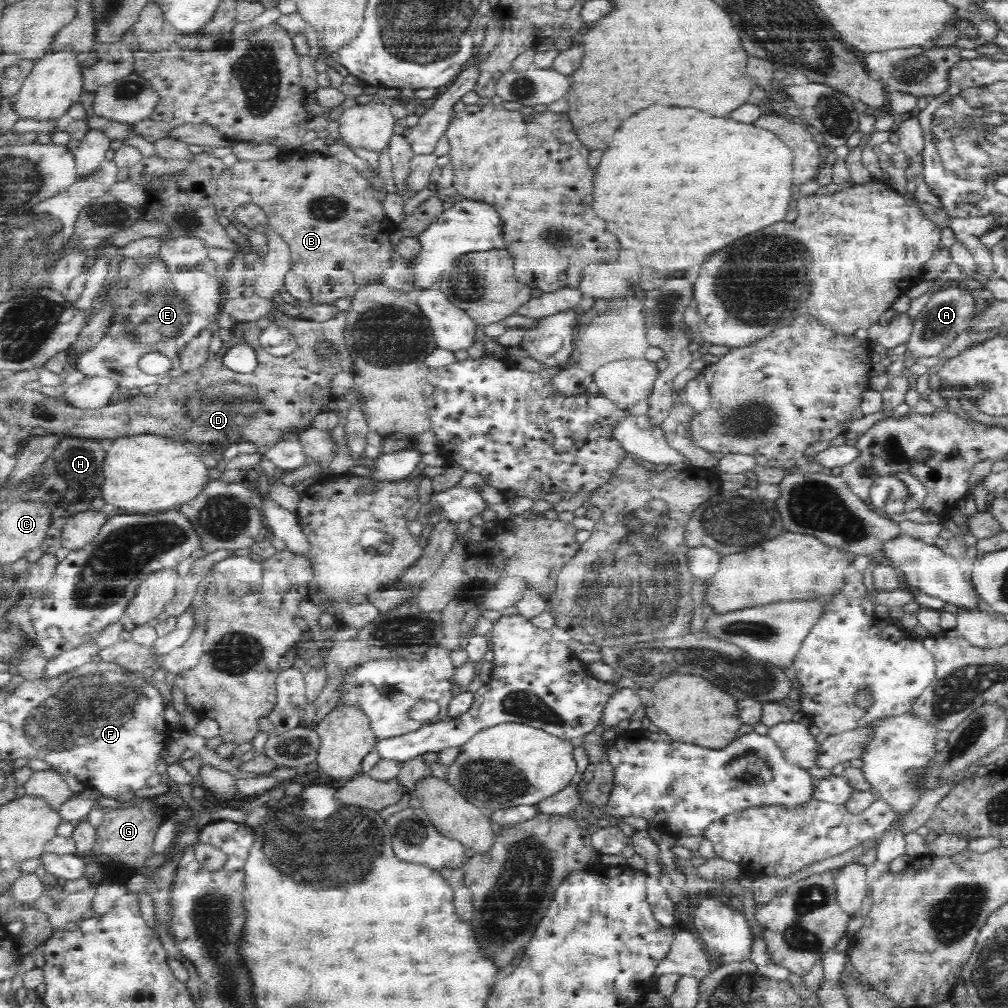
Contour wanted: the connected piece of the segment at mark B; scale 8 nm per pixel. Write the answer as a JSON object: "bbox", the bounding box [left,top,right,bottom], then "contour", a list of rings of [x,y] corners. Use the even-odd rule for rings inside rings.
{"bbox":[218,148,395,303],"contour":[[[302,148],[281,151],[274,158],[263,160],[237,160],[232,166],[224,168],[220,174],[218,195],[219,216],[226,216],[232,226],[250,242],[250,259],[257,265],[268,254],[265,235],[255,233],[236,220],[234,211],[241,205],[254,203],[266,212],[270,227],[288,243],[291,254],[291,272],[302,278],[311,287],[311,301],[332,303],[339,298],[350,298],[360,287],[366,285],[380,270],[389,264],[392,248],[389,237],[395,224],[386,216],[381,203],[385,196],[374,190],[363,173],[353,164],[344,162],[336,156],[316,156],[316,152]]]}

